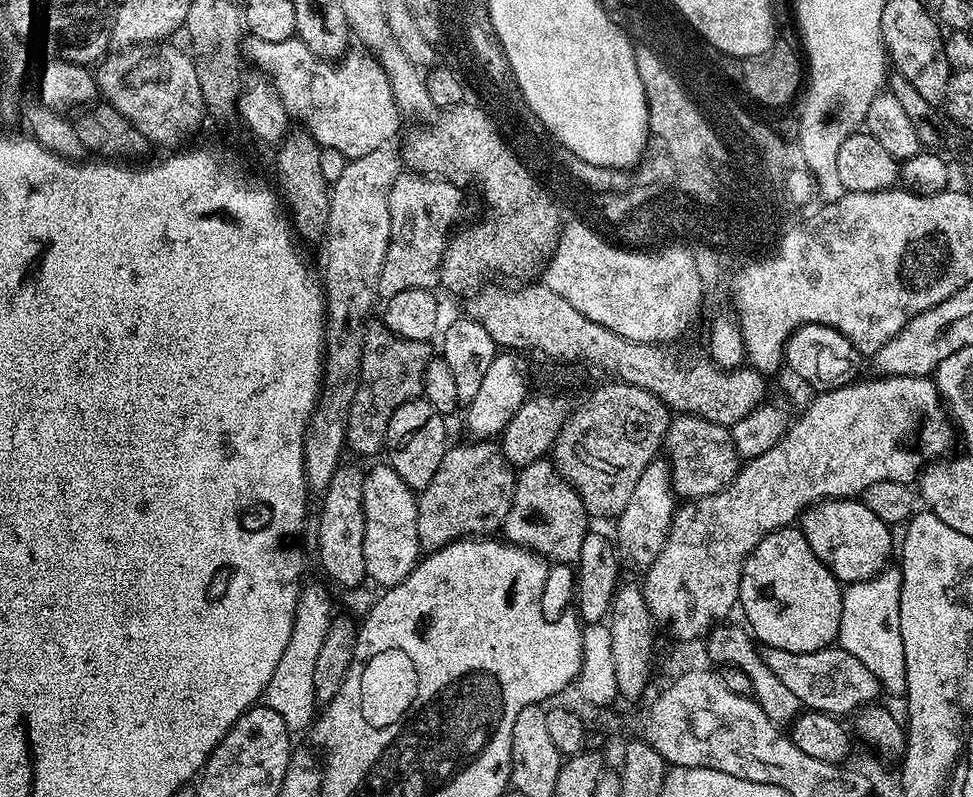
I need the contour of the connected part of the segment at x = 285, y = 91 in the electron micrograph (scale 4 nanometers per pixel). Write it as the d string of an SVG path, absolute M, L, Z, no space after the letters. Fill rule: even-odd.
M249 35L243 42L243 55L268 72L267 79L289 117L299 122L321 149L338 150L349 161L391 145L402 121L386 70L371 52L359 51L349 50L332 63L321 60L298 38L266 42Z

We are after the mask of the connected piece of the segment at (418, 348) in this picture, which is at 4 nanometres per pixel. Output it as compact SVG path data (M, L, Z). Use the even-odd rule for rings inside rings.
M370 323L363 329L359 388L354 394L348 415L346 444L360 456L376 456L385 451L390 418L398 406L421 399L428 363L434 359L432 344L427 340L407 340L396 336L383 323Z

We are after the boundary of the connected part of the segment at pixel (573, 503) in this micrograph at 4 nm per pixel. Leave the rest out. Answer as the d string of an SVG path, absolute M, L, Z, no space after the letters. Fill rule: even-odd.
M551 459L535 460L516 472L514 502L510 502L510 514L506 514L502 527L502 536L507 543L519 544L549 561L557 560L572 566L582 554L582 542L590 531L588 523L590 517L582 497L560 476Z

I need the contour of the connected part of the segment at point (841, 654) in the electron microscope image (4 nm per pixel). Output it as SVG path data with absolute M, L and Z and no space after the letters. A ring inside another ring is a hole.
M829 646L817 652L791 652L790 650L778 650L765 647L762 655L766 666L777 675L778 679L798 697L798 702L805 709L814 712L829 712L837 718L855 714L865 706L872 706L882 696L880 680L839 646Z

